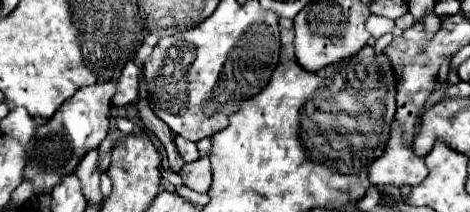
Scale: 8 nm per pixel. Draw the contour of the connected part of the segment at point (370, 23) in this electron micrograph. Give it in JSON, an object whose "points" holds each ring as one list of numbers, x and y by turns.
{"points":[[373,16,367,20,367,30,373,38,381,38,383,34,391,32,395,28,395,22,389,20,389,18,383,18,383,16]]}

